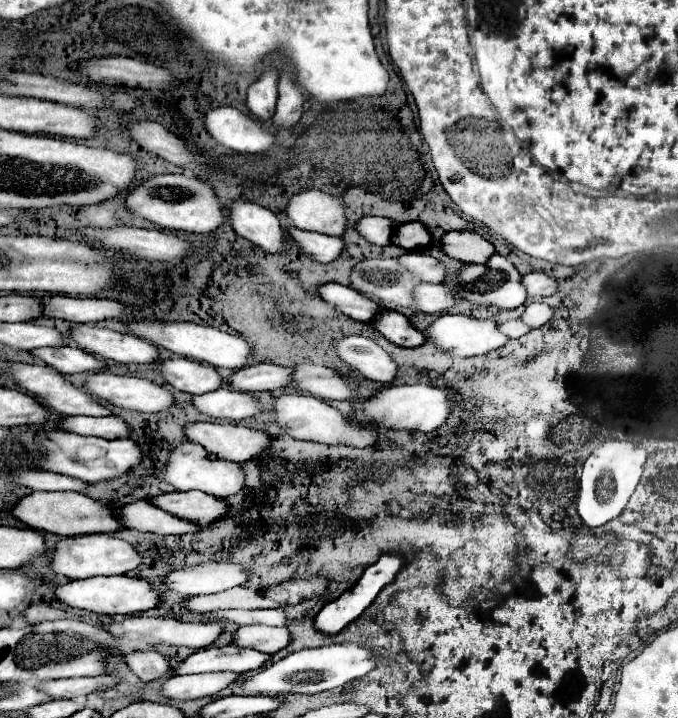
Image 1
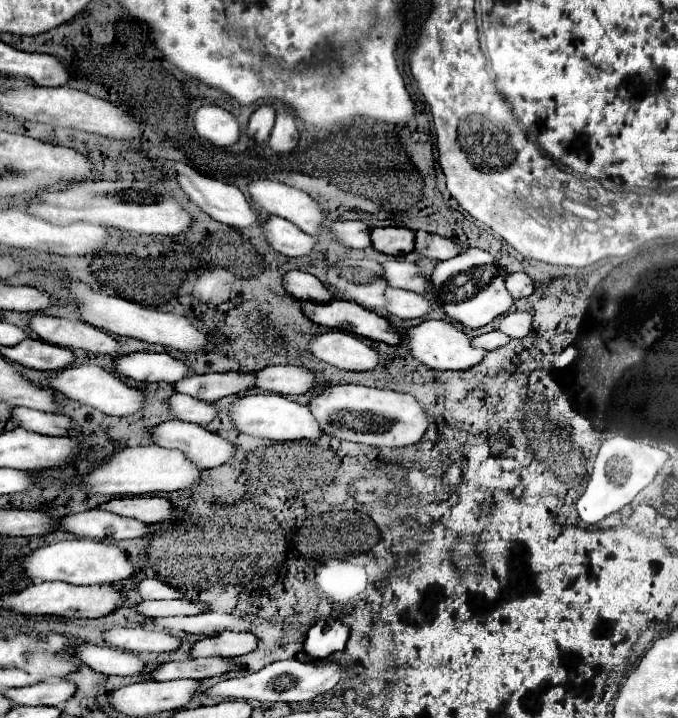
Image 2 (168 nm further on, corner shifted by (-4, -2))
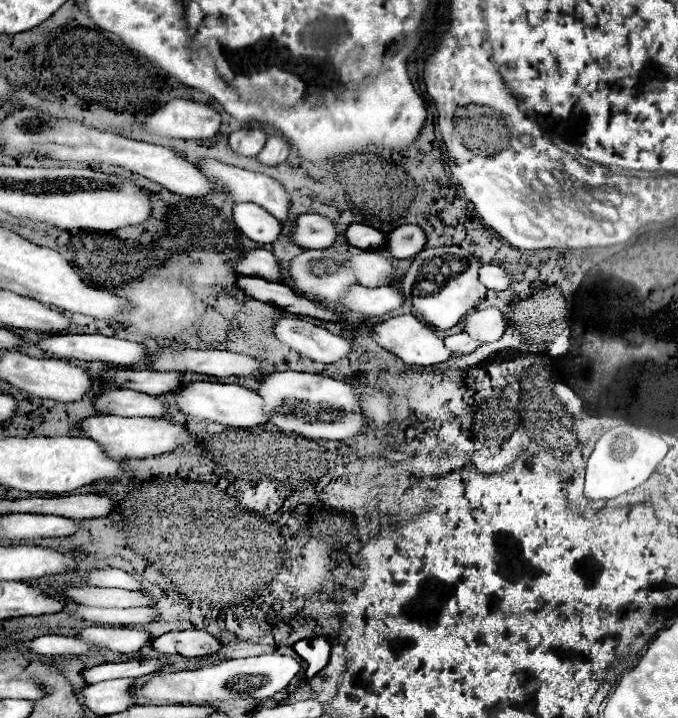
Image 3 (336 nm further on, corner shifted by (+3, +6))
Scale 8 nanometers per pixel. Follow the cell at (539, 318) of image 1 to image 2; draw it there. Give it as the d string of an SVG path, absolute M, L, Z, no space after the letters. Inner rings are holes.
M515 311L515 313L505 315L501 323L497 325L497 329L507 333L511 339L521 339L529 335L531 325L533 325L533 315L529 315L527 311Z

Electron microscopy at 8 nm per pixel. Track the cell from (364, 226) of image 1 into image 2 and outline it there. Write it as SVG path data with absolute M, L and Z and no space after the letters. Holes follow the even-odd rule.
M335 221L331 225L335 239L351 249L371 247L371 229L363 221Z

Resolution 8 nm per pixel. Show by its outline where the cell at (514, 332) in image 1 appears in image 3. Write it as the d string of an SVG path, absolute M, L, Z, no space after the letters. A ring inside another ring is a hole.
M462 331L462 333L456 333L456 335L444 337L444 345L448 345L454 355L466 355L466 353L472 353L480 343L476 343L476 339L468 337L468 333Z

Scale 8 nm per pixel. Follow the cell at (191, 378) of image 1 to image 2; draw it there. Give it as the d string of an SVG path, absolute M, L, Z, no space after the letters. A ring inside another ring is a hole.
M141 351L125 357L115 357L113 367L135 381L147 381L147 383L165 381L175 385L179 379L185 379L187 375L191 375L191 369L183 361L173 359L167 353Z

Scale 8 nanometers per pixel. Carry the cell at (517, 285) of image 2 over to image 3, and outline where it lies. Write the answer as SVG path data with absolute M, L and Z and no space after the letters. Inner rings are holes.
M482 265L478 271L478 279L486 289L494 289L494 291L508 289L508 285L510 285L508 273L496 265Z

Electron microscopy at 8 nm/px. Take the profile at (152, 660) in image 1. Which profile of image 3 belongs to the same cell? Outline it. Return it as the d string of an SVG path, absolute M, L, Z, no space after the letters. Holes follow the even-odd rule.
M42 635L32 641L26 641L24 647L42 657L58 657L58 655L86 655L90 647L70 635Z

